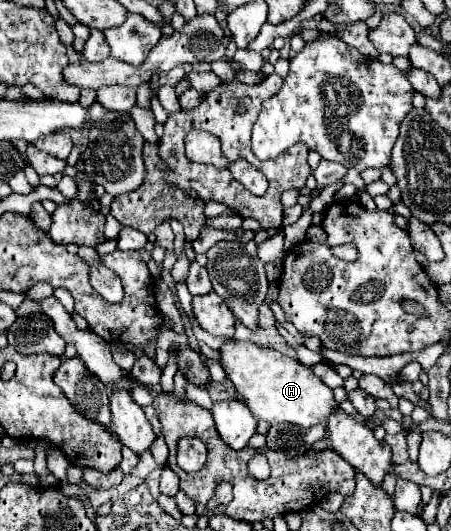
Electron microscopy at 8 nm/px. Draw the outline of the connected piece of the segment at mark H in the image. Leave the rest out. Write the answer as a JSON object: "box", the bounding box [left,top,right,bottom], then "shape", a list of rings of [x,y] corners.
{"box":[221,340,337,428],"shape":[[[233,340],[221,348],[221,366],[257,420],[267,420],[269,424],[289,422],[301,428],[313,428],[315,424],[327,422],[327,418],[337,410],[333,390],[307,366],[277,350]]]}

